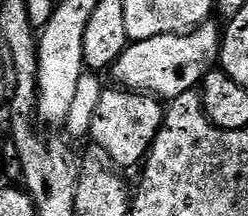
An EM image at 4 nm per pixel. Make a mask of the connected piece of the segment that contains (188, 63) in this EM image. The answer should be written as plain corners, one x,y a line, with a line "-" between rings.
216,21
204,22
188,34
164,34
151,36
151,40
130,42
111,68
111,75
118,87
136,90
139,94
151,94
158,100
171,100
183,96
183,92
196,90
202,80
218,65
221,56
222,27

